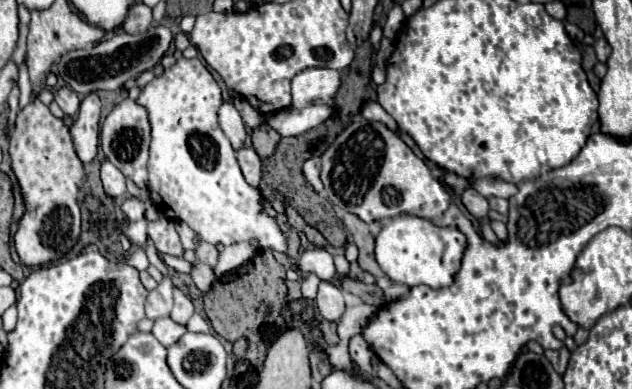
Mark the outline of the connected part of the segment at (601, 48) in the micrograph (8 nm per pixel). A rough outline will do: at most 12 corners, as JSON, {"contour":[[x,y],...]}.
{"contour":[[604,37],[596,39],[594,51],[598,61],[606,63],[610,45]]}

